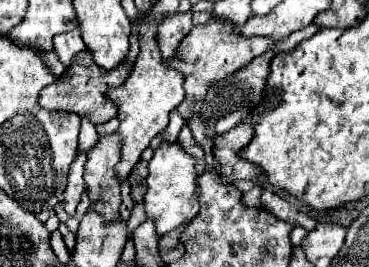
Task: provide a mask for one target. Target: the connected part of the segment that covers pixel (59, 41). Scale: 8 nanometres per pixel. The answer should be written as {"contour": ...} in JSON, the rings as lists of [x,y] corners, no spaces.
{"contour":[[[73,30],[73,32],[65,32],[65,34],[57,34],[55,38],[55,52],[59,56],[59,60],[69,66],[73,62],[73,58],[85,50],[85,42],[79,34],[79,30]]]}

